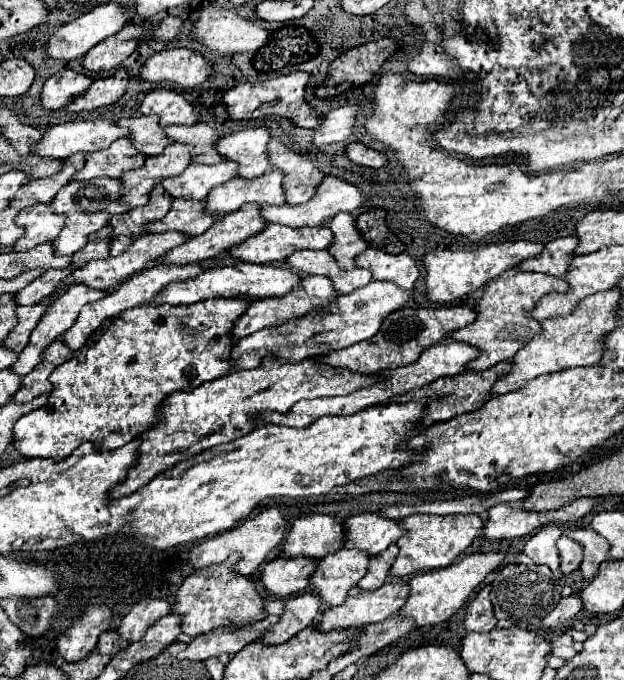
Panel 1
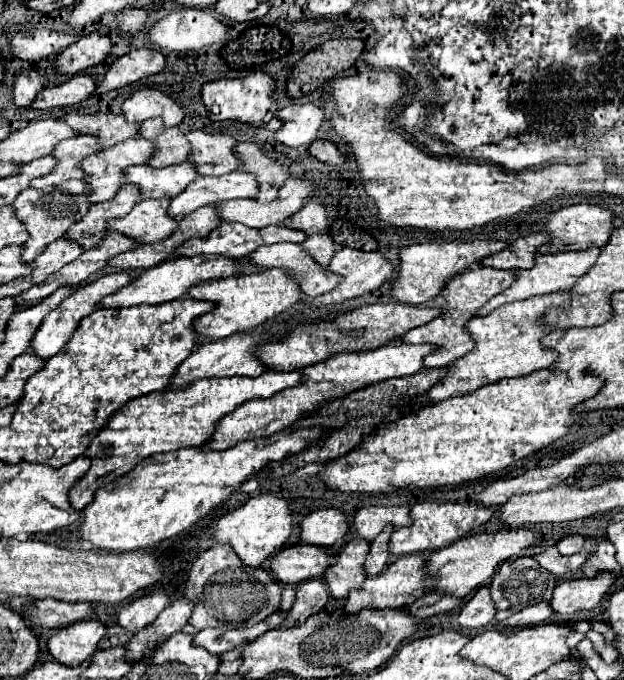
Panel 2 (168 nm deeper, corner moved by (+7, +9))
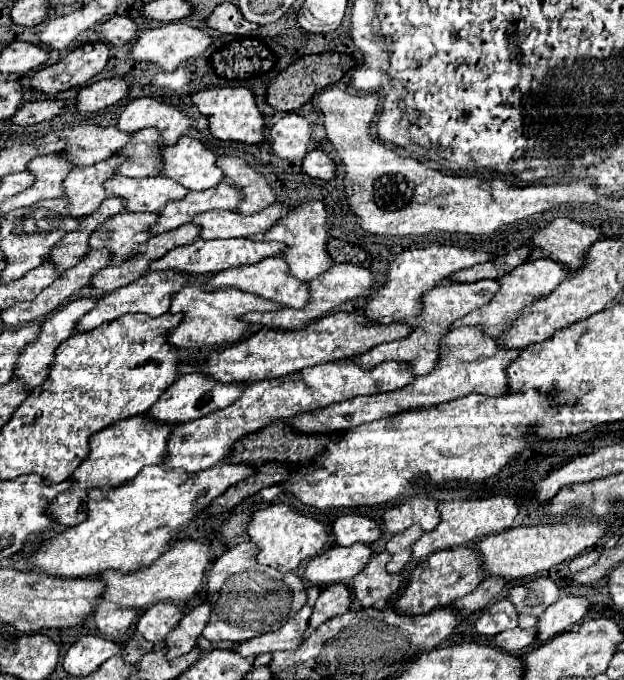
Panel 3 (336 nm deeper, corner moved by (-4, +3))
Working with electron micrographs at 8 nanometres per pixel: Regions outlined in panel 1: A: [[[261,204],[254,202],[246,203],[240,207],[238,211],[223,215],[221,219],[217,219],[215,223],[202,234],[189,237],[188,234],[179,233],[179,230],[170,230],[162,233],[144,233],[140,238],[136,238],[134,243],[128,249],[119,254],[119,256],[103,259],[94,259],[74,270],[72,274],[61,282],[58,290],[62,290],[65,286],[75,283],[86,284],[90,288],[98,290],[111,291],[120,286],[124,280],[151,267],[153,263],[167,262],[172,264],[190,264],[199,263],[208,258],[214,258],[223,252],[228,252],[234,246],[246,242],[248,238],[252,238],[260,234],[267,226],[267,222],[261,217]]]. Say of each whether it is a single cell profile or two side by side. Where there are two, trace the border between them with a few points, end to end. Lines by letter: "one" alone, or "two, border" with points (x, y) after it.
A: two, border (190, 237), (184, 243), (172, 247), (163, 256), (158, 257), (155, 262)

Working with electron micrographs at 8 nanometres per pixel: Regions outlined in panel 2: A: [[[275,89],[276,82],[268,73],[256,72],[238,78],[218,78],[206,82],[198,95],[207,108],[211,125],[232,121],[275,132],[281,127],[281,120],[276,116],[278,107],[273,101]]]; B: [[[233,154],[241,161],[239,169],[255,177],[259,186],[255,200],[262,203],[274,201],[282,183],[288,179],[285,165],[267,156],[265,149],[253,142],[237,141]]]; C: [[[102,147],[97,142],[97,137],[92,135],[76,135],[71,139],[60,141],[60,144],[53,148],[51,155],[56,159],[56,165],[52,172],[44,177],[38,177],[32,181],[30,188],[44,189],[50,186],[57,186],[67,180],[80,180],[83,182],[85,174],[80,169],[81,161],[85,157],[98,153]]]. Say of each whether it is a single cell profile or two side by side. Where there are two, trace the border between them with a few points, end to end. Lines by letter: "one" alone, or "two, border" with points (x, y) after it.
A: one
B: one
C: one

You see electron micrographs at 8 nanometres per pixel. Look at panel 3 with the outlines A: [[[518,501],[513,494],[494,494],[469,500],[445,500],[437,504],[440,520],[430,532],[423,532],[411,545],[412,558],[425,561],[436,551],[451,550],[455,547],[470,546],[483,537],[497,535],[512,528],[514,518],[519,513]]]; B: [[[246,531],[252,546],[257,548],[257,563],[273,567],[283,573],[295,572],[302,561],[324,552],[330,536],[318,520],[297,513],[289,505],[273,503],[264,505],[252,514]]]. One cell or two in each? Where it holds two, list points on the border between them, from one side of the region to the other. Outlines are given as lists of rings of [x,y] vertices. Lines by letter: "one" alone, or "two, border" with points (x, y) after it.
A: one
B: one

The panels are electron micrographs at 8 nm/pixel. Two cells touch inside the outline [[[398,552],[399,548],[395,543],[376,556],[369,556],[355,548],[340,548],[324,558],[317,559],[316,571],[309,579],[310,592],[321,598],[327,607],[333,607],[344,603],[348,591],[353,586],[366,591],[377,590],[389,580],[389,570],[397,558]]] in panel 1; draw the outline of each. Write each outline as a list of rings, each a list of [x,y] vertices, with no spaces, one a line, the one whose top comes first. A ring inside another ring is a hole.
[[[395,543],[388,546],[381,554],[369,556],[368,568],[365,576],[357,582],[357,588],[371,591],[377,590],[389,580],[389,570],[397,558],[399,548]]]
[[[340,548],[324,558],[317,559],[315,573],[309,579],[310,592],[316,594],[327,607],[338,606],[344,603],[348,591],[365,576],[368,568],[369,554],[355,548]]]

